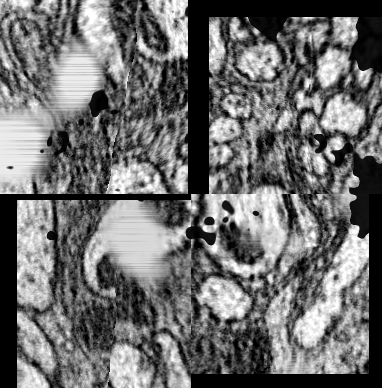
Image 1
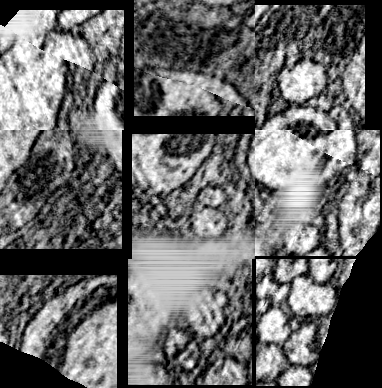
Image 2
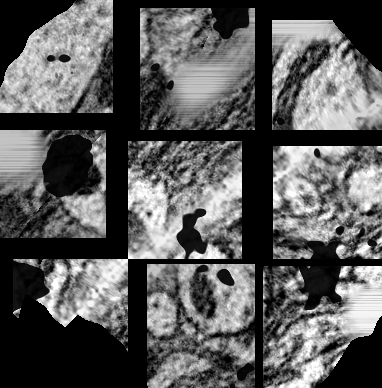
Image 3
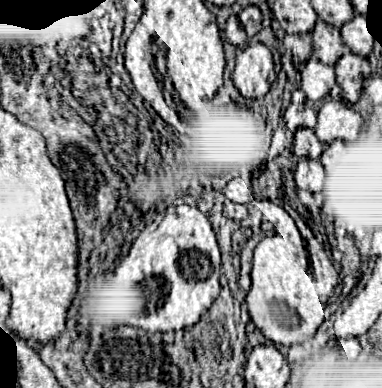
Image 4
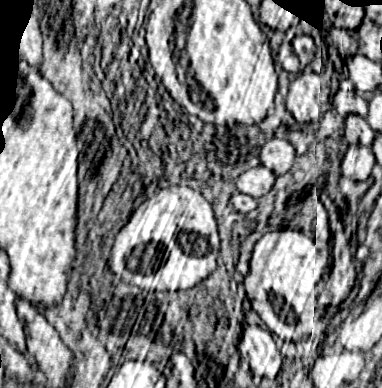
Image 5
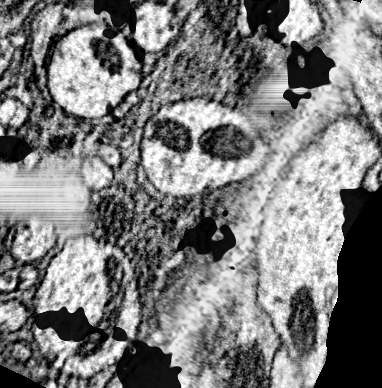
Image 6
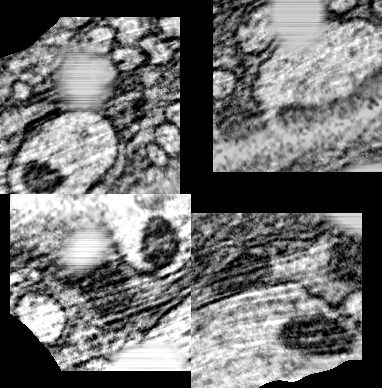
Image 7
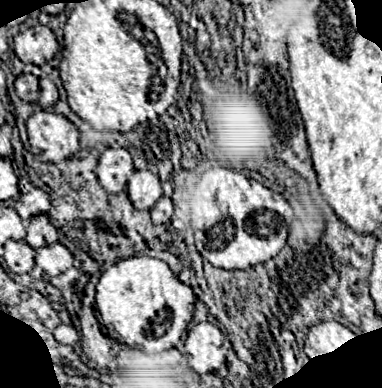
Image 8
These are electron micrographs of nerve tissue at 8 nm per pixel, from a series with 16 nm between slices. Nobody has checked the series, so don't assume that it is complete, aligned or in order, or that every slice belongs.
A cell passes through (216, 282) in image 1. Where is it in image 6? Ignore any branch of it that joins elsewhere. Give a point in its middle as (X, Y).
(153, 30)

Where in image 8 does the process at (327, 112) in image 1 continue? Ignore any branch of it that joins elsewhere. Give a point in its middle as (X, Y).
(0, 225)

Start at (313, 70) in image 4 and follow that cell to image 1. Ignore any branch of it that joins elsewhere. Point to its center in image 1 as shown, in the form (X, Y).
(332, 66)

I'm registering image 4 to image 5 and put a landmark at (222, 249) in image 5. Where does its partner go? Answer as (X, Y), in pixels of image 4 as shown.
(225, 264)

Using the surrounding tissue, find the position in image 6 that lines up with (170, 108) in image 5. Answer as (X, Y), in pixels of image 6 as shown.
(144, 270)

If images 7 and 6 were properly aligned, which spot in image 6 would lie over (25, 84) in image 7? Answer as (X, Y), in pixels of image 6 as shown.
(11, 43)

